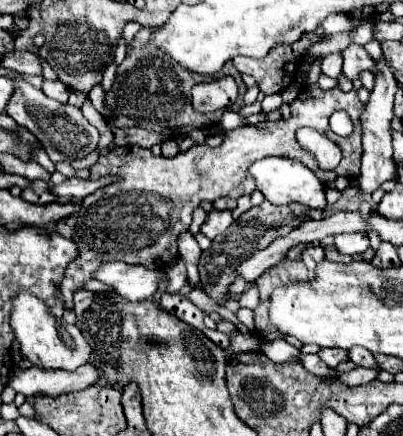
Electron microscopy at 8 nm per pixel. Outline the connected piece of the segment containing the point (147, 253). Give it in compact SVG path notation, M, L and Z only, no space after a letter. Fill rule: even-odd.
M313 83L313 85L307 85L299 93L299 97L291 103L291 119L289 121L279 119L279 121L263 121L263 123L257 123L253 127L237 127L233 131L227 131L221 145L217 145L217 147L193 145L191 149L181 151L179 155L175 155L171 159L167 159L163 155L155 157L149 149L141 149L141 147L111 147L109 153L101 155L97 159L97 163L91 167L91 179L99 179L99 177L105 177L105 175L119 175L121 181L99 189L93 199L83 199L81 211L73 213L71 217L67 217L65 221L61 221L57 225L57 231L63 237L75 241L77 249L79 249L79 257L67 267L65 279L61 283L61 293L63 293L63 299L65 299L65 307L67 309L73 307L73 293L85 287L85 283L93 277L93 273L99 269L101 263L125 261L125 263L131 263L131 265L145 265L145 267L153 267L153 269L155 267L159 267L159 269L169 267L179 257L179 253L177 253L177 235L181 231L189 229L191 215L201 205L203 199L207 199L207 201L215 201L217 197L239 199L241 195L251 195L255 191L255 179L247 173L247 169L257 159L271 157L271 155L283 155L283 157L289 157L289 159L297 159L303 165L307 165L323 183L333 181L339 175L355 179L357 171L359 171L359 161L361 161L361 129L359 129L361 111L363 111L363 103L359 101L355 89L351 89L349 93L343 93L339 87L323 91L317 83ZM335 111L347 111L347 115L353 121L353 133L351 135L339 137L329 129L329 117ZM301 127L311 127L311 129L323 133L327 139L331 139L335 145L341 147L343 159L341 159L337 169L323 171L319 167L317 159L297 143L295 133Z

